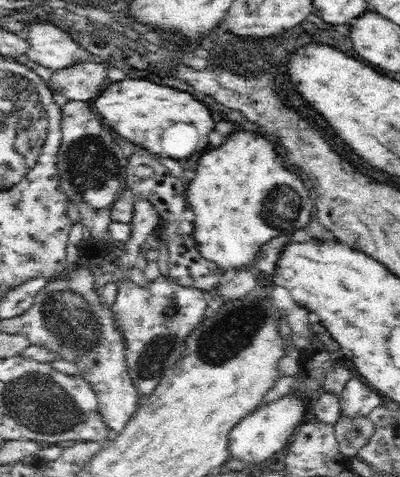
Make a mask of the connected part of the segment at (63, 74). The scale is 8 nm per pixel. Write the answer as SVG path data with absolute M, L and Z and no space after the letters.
M78 65L50 75L46 88L54 97L62 95L69 101L89 102L102 89L104 69L100 65Z

